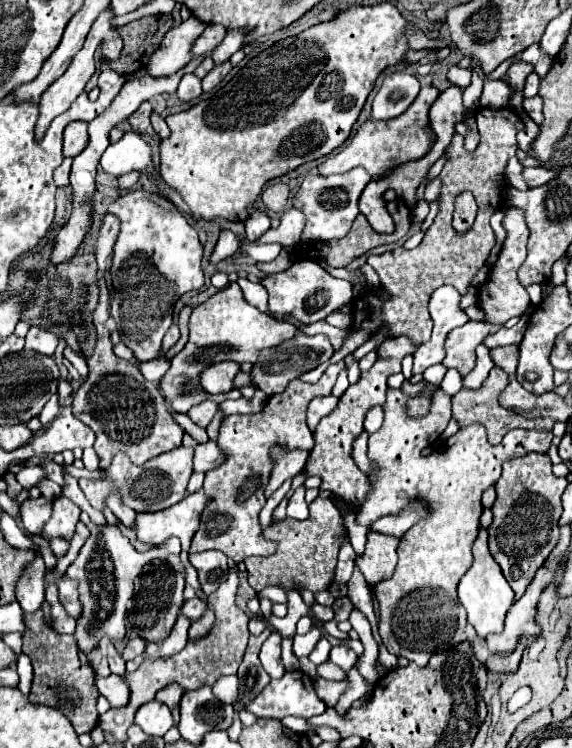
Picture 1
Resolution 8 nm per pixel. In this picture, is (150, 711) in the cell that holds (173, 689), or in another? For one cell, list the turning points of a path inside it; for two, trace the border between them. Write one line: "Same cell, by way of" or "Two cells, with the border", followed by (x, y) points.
Two cells, with the border (155, 699), (160, 700), (165, 704), (168, 704), (172, 717), (174, 718), (174, 721), (176, 723)

